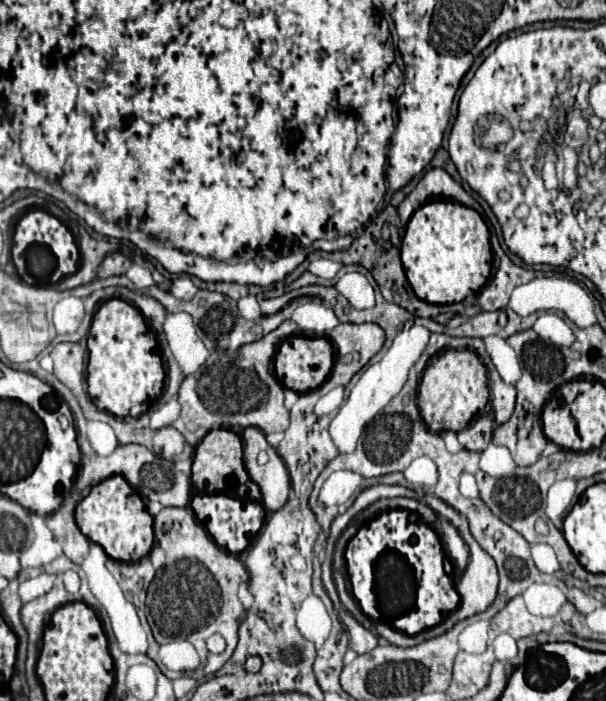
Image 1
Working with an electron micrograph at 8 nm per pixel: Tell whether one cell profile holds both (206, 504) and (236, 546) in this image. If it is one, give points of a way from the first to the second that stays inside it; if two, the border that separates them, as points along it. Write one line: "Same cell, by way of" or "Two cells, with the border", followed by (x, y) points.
Same cell, by way of (216, 517), (218, 529), (232, 542)

